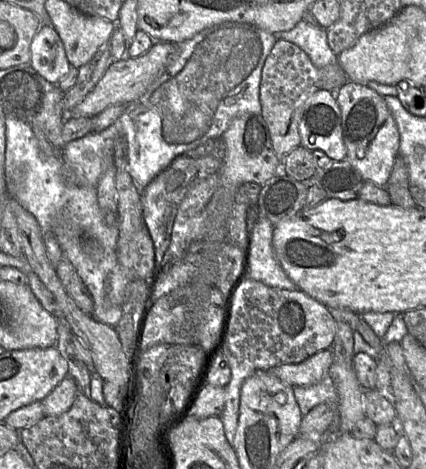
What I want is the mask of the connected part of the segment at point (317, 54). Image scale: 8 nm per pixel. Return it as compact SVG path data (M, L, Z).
M301 20L289 31L280 32L277 38L287 40L300 47L316 67L324 67L337 61L328 45L326 29Z

